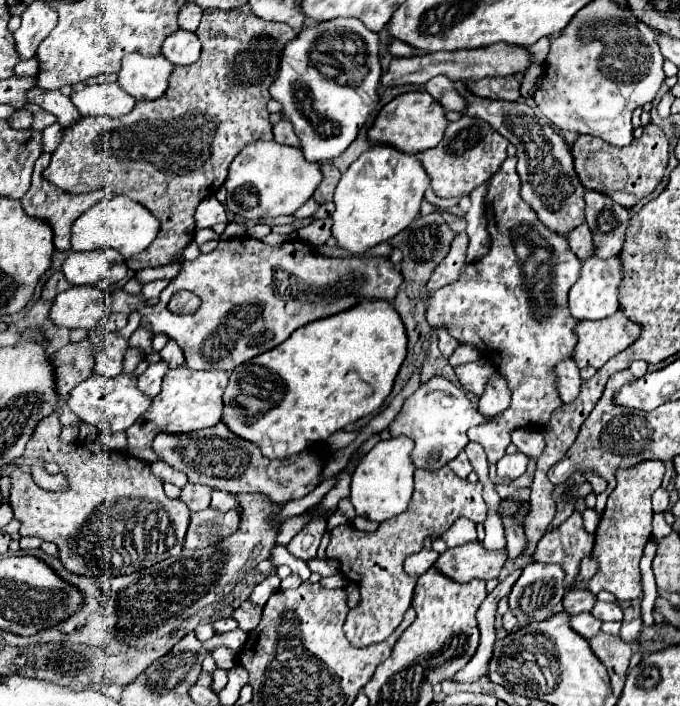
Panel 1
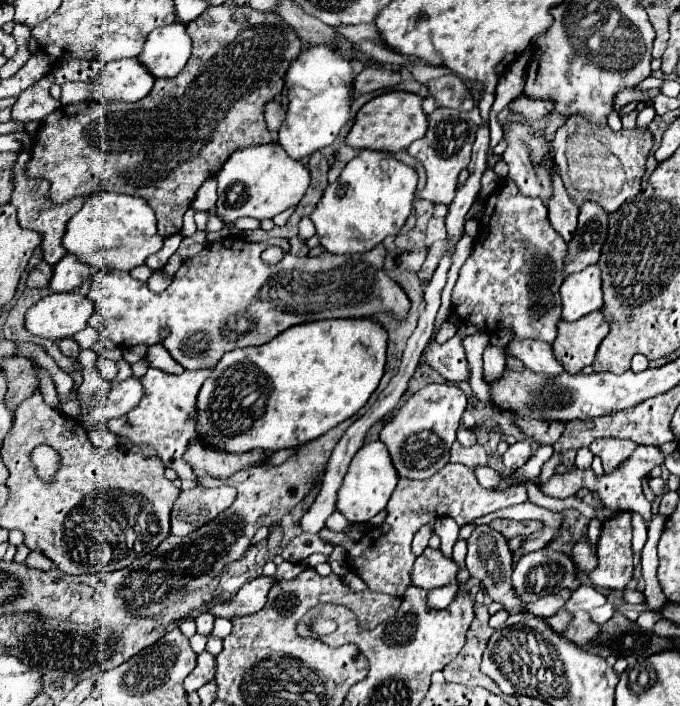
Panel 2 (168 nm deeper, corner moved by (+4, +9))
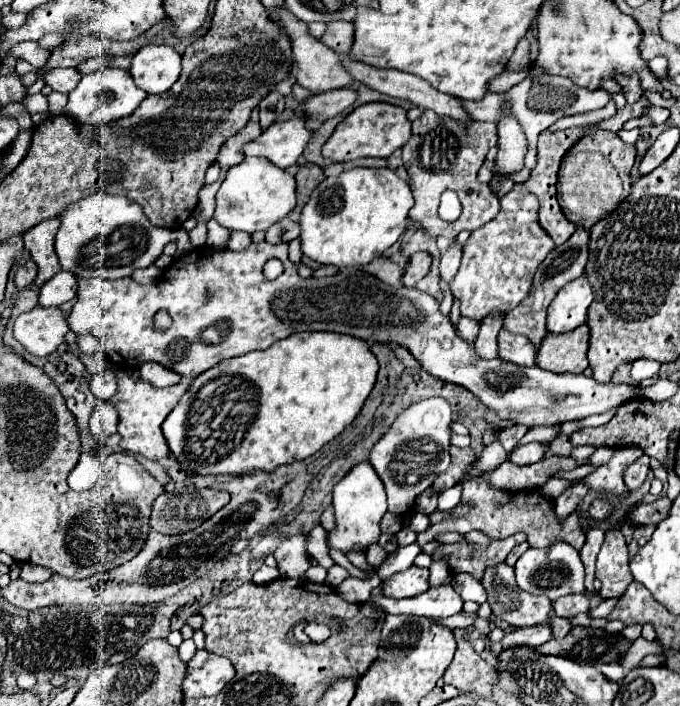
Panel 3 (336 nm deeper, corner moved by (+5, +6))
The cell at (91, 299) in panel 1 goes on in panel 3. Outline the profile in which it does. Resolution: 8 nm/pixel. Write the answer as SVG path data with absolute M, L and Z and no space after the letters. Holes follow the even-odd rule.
M35 307L15 321L15 339L33 355L45 357L65 341L67 315L59 307Z

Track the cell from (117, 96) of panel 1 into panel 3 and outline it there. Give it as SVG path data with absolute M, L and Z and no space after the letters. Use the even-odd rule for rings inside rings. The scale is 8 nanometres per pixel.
M65 67L65 69L51 69L45 75L45 83L53 87L53 91L59 93L69 93L73 87L77 87L81 79L81 73L75 67Z

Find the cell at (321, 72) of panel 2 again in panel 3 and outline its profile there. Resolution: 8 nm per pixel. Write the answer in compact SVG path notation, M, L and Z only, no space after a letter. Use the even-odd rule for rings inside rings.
M295 113L295 117L291 117L289 121L273 123L261 133L261 137L243 145L243 153L267 157L269 161L277 163L277 167L287 169L297 163L313 137L307 121L309 117L305 113Z

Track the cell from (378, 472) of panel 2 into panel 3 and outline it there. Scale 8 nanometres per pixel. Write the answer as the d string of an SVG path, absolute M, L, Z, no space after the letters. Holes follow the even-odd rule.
M369 461L357 463L335 487L333 487L333 509L335 509L335 523L337 529L329 533L329 547L351 551L351 549L365 549L371 543L379 541L379 521L387 513L387 499L383 481L371 467Z

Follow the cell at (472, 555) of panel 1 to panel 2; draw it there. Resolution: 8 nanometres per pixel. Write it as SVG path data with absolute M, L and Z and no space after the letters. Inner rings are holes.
M426 548L420 554L420 558L416 558L410 578L414 586L432 590L448 584L450 580L456 580L456 574L458 574L458 566L454 560L446 558L440 550Z

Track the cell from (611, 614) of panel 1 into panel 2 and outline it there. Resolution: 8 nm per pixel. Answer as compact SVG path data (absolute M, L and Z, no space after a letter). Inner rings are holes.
M582 584L580 588L576 588L576 590L572 592L572 596L570 596L568 604L564 606L564 610L570 612L570 614L574 614L576 610L586 610L586 612L590 612L592 608L598 608L598 606L602 606L602 604L606 604L606 596L604 596L600 590Z

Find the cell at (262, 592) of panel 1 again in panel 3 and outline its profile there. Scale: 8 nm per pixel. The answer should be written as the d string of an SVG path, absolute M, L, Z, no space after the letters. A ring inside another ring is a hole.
M263 565L263 567L253 575L253 583L257 583L257 585L265 585L265 583L275 581L277 577L279 577L279 571L277 571L275 567L267 567L267 565Z

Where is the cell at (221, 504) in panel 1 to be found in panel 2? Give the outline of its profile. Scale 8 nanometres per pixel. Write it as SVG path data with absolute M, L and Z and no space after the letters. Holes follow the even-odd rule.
M148 368L148 372L140 378L140 382L144 384L144 396L142 396L140 404L136 408L132 408L132 412L128 412L126 416L122 416L118 420L110 420L106 424L108 430L112 430L118 436L130 438L138 446L142 446L142 444L154 446L160 452L160 458L168 468L174 468L182 480L196 482L192 468L188 464L184 464L182 456L188 448L190 438L196 434L190 414L194 414L196 394L198 394L200 386L204 384L204 380L208 378L208 374L210 374L210 370L184 370L182 374L172 376L172 374L160 372L156 368Z

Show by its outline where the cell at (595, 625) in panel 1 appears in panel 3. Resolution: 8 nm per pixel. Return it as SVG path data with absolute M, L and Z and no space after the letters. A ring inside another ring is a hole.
M545 623L545 625L535 625L535 627L521 627L521 629L515 629L511 633L507 633L501 641L503 649L507 647L517 647L517 645L529 645L529 647L539 647L547 641L553 639L553 633L551 633L551 625Z

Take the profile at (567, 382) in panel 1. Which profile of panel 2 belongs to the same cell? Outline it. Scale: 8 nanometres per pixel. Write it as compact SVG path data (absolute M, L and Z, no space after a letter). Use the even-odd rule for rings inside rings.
M530 338L512 340L506 346L506 356L512 356L512 358L524 362L524 366L534 372L544 372L550 376L564 372L564 368L552 354L552 346L546 342L540 342L540 340L530 340Z

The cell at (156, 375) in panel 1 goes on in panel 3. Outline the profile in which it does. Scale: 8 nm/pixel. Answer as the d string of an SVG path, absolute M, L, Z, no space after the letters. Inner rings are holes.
M99 401L95 407L95 413L91 417L91 433L97 437L97 443L101 445L111 433L117 431L119 415L111 401Z

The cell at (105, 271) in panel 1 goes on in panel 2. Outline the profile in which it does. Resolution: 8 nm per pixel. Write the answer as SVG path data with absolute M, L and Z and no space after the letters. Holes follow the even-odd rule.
M66 254L56 266L54 266L54 274L52 280L48 284L48 288L52 292L72 292L76 290L88 276L92 276L92 266L82 264L78 260L74 260L70 254Z

